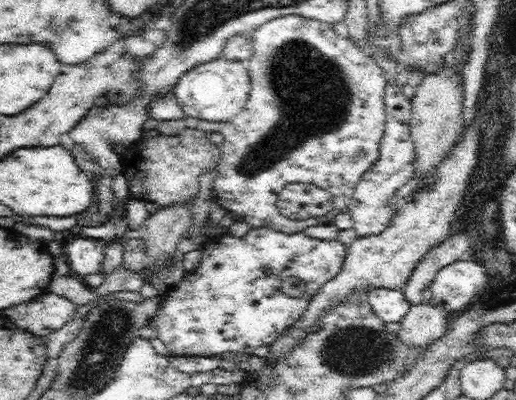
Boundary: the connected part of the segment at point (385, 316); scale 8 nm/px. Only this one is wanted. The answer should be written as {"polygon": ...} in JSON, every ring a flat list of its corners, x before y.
{"polygon":[[375,288,366,294,368,303,381,322,401,322,407,314,410,304,400,290,390,288]]}

